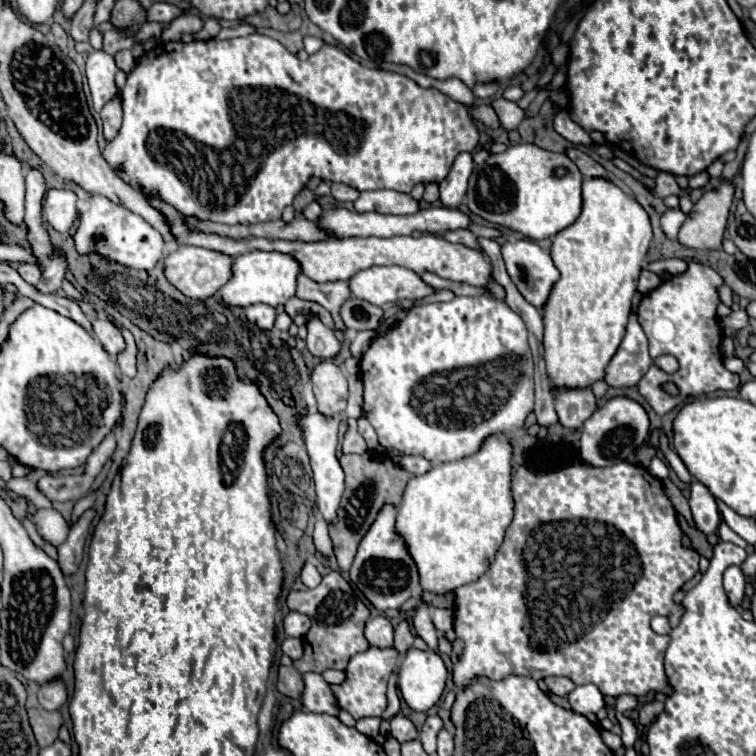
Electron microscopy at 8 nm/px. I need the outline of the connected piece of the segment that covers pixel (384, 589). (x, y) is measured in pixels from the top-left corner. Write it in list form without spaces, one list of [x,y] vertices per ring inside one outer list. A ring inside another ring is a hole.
[[[384,505],[378,511],[374,525],[370,525],[366,537],[362,537],[358,545],[358,553],[350,569],[352,583],[364,593],[364,597],[378,611],[400,609],[400,605],[412,597],[412,591],[420,587],[418,569],[406,549],[406,543],[402,541],[402,537],[398,537],[394,529],[394,519],[396,519],[396,505]]]

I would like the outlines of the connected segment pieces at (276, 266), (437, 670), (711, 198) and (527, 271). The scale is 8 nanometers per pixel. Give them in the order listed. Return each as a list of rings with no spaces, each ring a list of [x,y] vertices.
[[[250,251],[234,259],[232,277],[218,291],[226,305],[232,307],[248,307],[252,303],[264,303],[270,307],[284,305],[296,293],[296,275],[300,273],[300,265],[286,253],[268,253],[268,251]]]
[[[408,649],[400,663],[398,687],[410,709],[428,711],[442,697],[446,677],[448,671],[438,653]]]
[[[722,183],[716,191],[704,191],[680,227],[678,243],[694,249],[720,249],[734,197],[734,183]]]
[[[520,239],[506,241],[502,245],[502,257],[506,271],[520,295],[538,311],[542,311],[550,297],[550,289],[560,277],[550,255],[534,241]]]

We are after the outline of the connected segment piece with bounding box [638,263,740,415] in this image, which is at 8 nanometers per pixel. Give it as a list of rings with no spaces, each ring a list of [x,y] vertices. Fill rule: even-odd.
[[[690,263],[688,271],[664,281],[658,289],[644,295],[638,307],[638,323],[642,325],[648,341],[650,341],[650,357],[656,359],[664,353],[674,355],[680,363],[680,369],[674,375],[660,371],[656,365],[648,369],[648,373],[640,379],[640,393],[648,399],[658,415],[668,413],[676,405],[682,405],[688,397],[696,397],[702,393],[712,393],[718,389],[738,389],[740,377],[730,373],[722,363],[720,353],[720,329],[716,305],[718,287],[722,285],[722,277],[700,263]],[[664,383],[674,383],[678,387],[678,395],[668,395],[664,391]]]

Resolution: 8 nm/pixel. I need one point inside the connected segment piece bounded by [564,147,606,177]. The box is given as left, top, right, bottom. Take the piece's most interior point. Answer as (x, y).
(588, 167)

